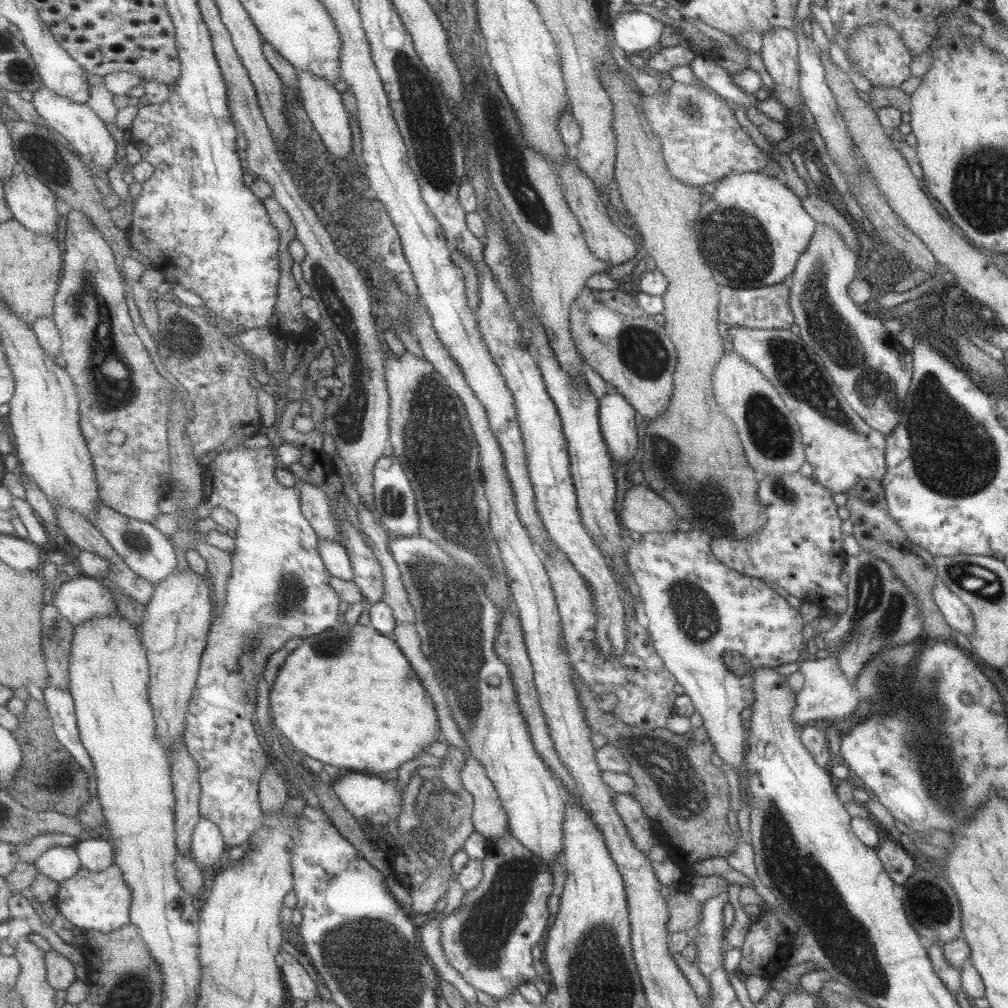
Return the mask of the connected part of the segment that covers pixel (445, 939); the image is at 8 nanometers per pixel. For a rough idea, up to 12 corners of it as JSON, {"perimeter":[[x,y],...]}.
{"perimeter":[[510,830],[439,924],[462,978],[494,1000],[545,978],[551,866]]}

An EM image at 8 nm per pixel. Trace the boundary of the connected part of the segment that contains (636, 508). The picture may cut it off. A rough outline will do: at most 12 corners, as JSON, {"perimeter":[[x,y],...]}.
{"perimeter":[[645,484],[619,502],[626,530],[675,533],[673,508]]}

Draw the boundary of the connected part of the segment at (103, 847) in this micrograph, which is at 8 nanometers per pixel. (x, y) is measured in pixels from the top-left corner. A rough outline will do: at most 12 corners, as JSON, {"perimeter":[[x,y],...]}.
{"perimeter":[[105,838],[78,842],[82,866],[103,872],[115,864]]}

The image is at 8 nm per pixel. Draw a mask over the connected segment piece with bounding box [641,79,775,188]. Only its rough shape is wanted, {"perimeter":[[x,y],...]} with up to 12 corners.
{"perimeter":[[699,80],[642,95],[667,170],[709,188],[775,163]]}

